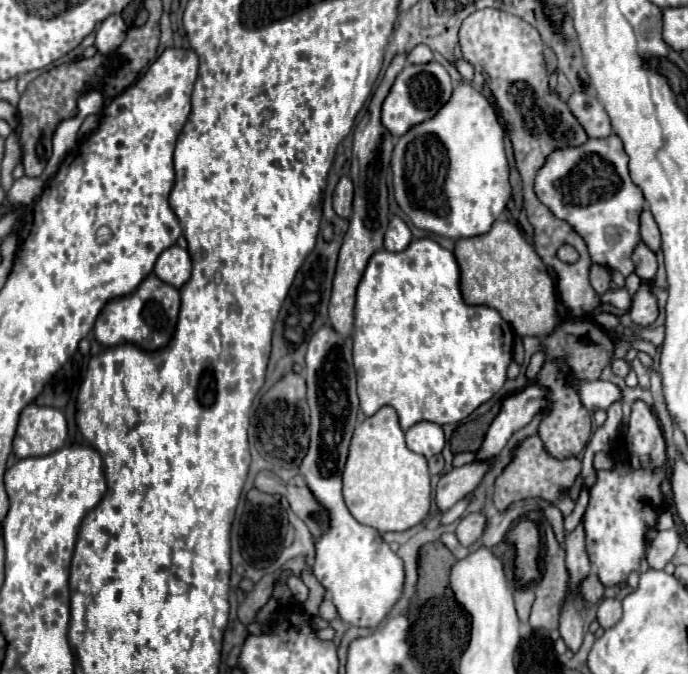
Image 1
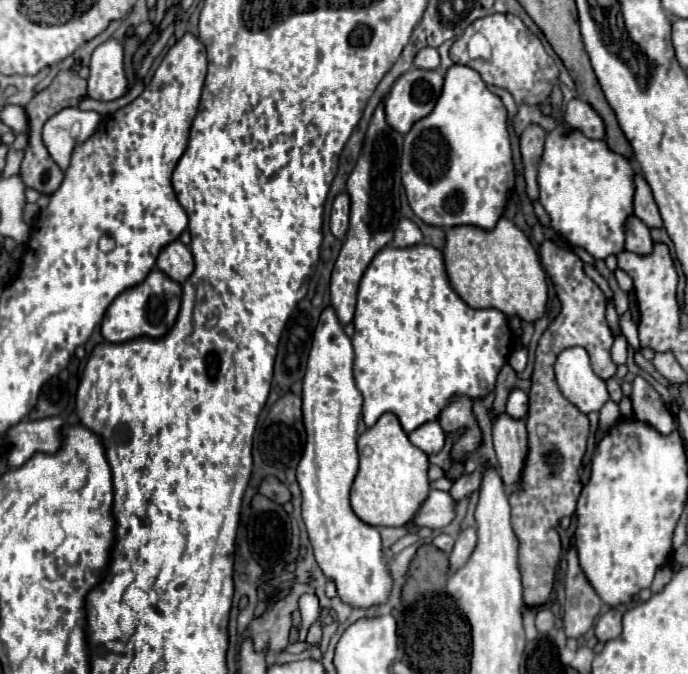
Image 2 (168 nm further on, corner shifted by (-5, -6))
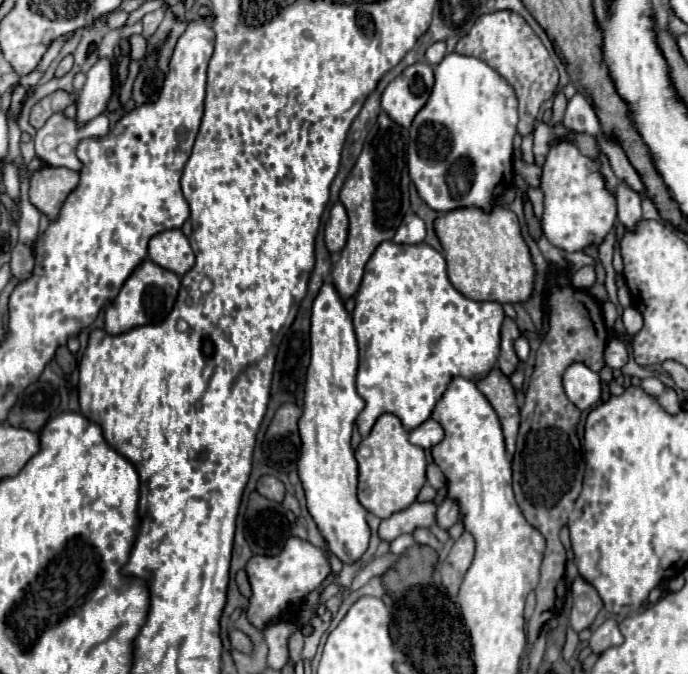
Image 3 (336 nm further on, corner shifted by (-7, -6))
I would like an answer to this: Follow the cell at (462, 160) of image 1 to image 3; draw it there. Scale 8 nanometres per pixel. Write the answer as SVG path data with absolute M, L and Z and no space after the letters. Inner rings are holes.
M446 54L434 68L436 84L426 108L410 126L408 172L418 196L436 212L480 208L490 212L494 200L514 184L512 138L518 124L516 94L486 62Z

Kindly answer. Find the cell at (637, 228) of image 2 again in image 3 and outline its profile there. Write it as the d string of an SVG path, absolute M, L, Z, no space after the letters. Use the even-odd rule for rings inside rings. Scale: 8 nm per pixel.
M620 184L616 188L616 204L618 204L618 220L624 224L626 230L634 232L638 222L642 220L642 204L640 196L626 188L626 184Z

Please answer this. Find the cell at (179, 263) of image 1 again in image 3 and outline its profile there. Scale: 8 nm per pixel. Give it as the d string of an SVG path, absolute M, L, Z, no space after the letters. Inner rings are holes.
M166 230L156 234L148 244L148 256L158 266L184 276L194 266L194 252L182 230Z

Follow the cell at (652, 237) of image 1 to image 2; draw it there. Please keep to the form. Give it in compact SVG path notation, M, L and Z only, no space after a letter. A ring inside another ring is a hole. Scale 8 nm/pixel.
M640 172L634 174L634 214L644 220L650 228L662 228L662 218L660 212L656 208L656 202L652 198L652 192L648 188L648 182L644 180L644 176Z

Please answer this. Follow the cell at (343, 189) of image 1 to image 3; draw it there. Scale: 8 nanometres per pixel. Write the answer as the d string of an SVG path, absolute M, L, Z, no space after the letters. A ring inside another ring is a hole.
M336 202L330 210L330 220L326 222L326 246L332 254L340 252L346 244L346 236L348 236L348 216L346 216L346 208Z

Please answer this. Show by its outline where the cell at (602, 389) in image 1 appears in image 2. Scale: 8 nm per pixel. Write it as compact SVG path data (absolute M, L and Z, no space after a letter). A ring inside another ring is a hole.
M580 346L564 350L556 364L556 380L560 386L560 392L582 412L598 412L608 400L606 384L600 376L592 372L588 352Z

